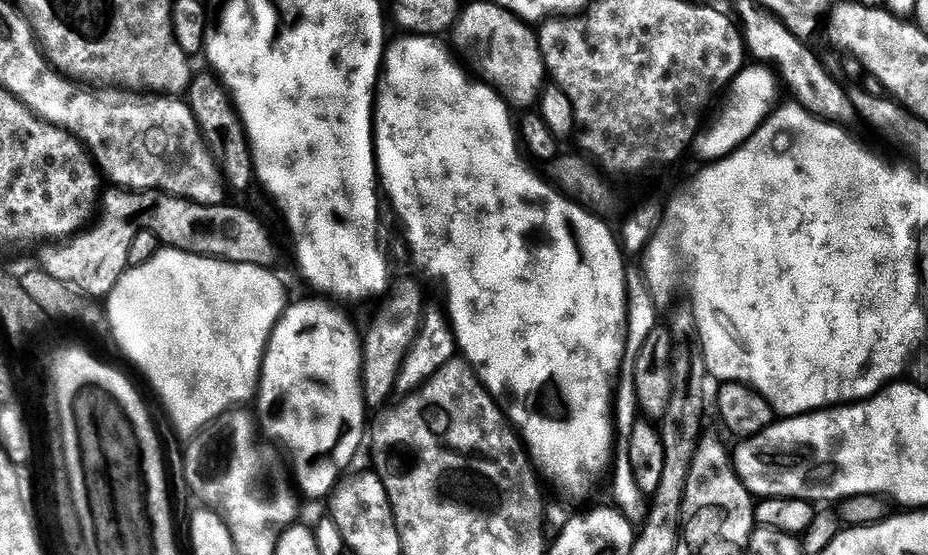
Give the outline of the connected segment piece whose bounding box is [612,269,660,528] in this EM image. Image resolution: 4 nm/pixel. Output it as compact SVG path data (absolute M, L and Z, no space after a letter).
M629 269L627 271L628 284L628 331L625 339L624 360L620 366L619 380L616 386L616 401L614 404L614 428L617 434L616 451L612 464L612 502L615 507L631 522L635 528L643 527L648 520L650 510L650 500L644 492L640 491L637 482L634 480L633 470L630 467L629 438L633 433L638 419L638 401L636 399L636 360L638 354L645 345L646 338L659 325L658 305L649 293L648 286L644 281L643 273L639 270Z

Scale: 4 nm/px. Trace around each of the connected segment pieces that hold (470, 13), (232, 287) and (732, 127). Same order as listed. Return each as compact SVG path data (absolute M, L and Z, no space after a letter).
M488 2L488 4L472 4L469 8L467 5L456 19L456 27L450 33L450 39L456 43L455 51L461 57L464 55L474 67L480 68L481 74L484 75L481 77L491 84L513 109L524 108L520 110L535 109L540 94L546 87L546 69L540 53L540 42L537 33L533 29L531 32L528 28L531 27L519 16L506 11L505 8L499 8L494 2Z
M167 246L159 249L145 264L129 267L127 272L114 286L114 290L106 297L106 324L112 328L112 336L118 347L124 351L124 356L132 364L140 367L140 372L152 383L154 391L160 395L172 424L184 435L191 438L205 431L216 419L219 421L225 414L233 411L237 406L244 406L248 399L257 395L260 387L260 373L264 367L264 354L268 351L268 340L276 329L276 323L284 315L286 299L284 300L284 284L275 276L272 268L259 268L253 264L232 264L229 260L215 260L209 256L195 256L177 248Z
M756 62L751 66L745 66L736 79L732 81L727 89L726 97L728 101L724 104L724 109L720 112L720 117L709 126L708 132L701 130L696 133L694 141L694 152L704 159L704 162L715 162L729 156L731 152L742 147L756 131L764 125L765 120L772 115L777 107L776 84L778 76L771 67L763 63Z

